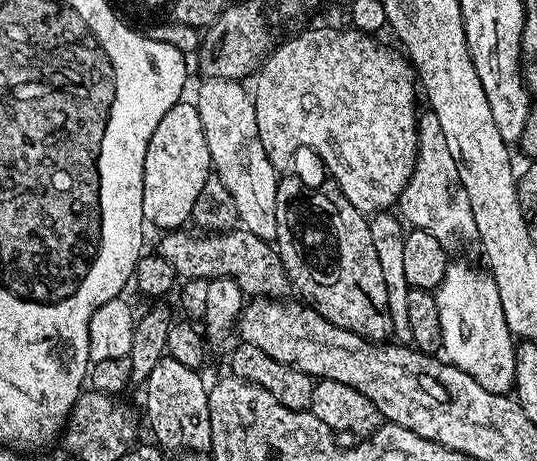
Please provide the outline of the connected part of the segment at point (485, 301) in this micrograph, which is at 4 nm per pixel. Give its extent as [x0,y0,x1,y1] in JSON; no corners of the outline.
[435,261,516,395]

